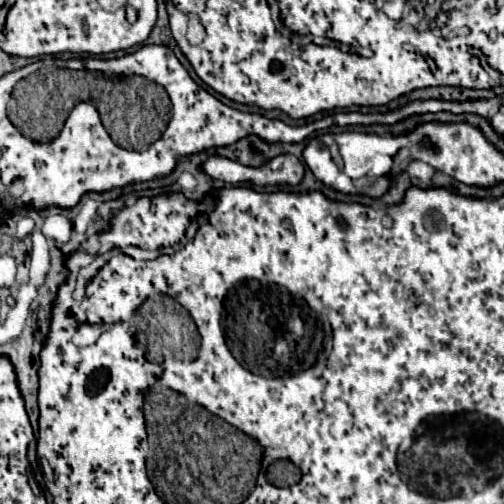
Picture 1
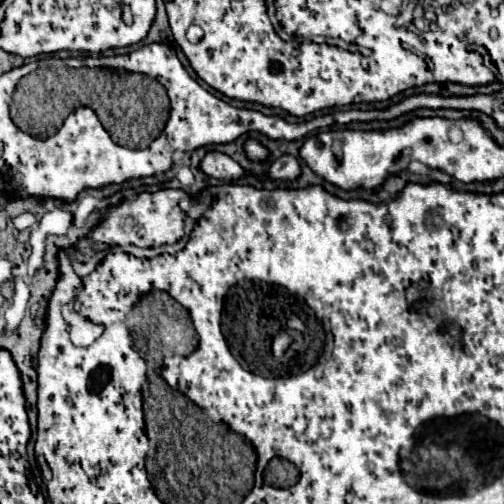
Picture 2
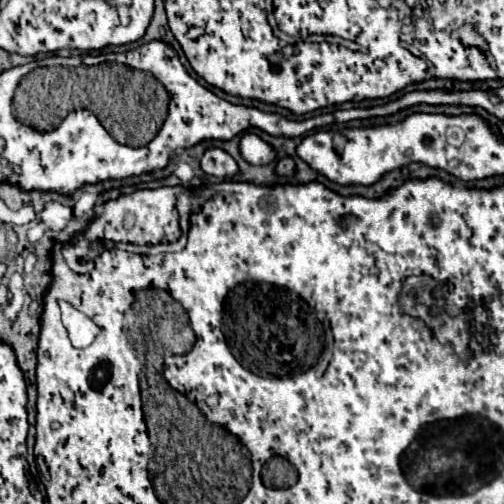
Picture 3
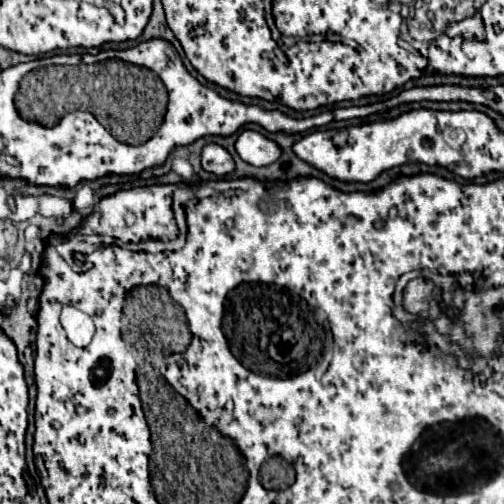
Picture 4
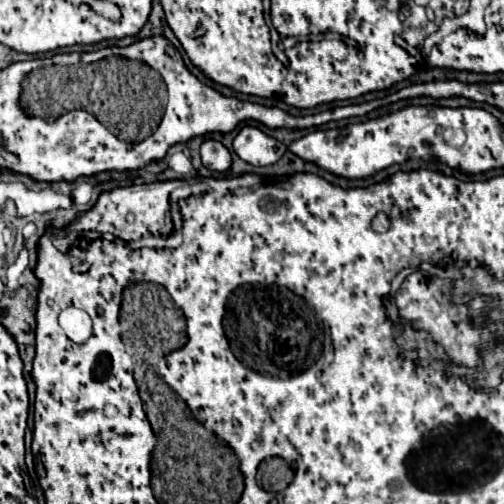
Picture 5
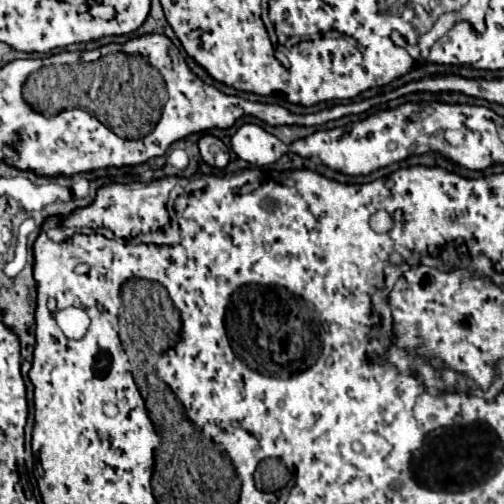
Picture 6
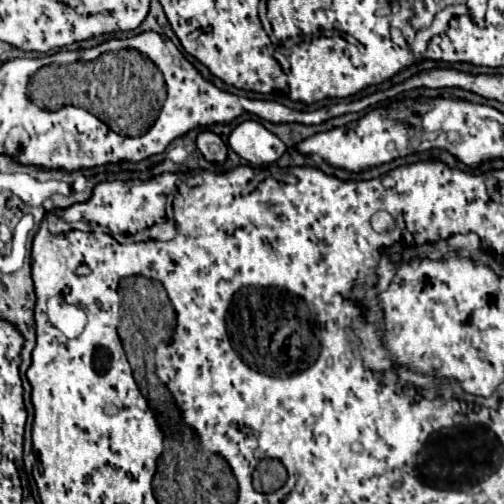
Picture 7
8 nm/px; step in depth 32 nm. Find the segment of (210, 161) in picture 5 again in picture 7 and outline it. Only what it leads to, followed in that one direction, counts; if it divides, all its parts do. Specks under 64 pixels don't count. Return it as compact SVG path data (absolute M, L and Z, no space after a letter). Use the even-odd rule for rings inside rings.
M202 130L196 136L196 144L198 144L198 150L204 154L206 160L210 160L210 162L224 162L226 160L228 148L218 134L214 134L210 130Z

